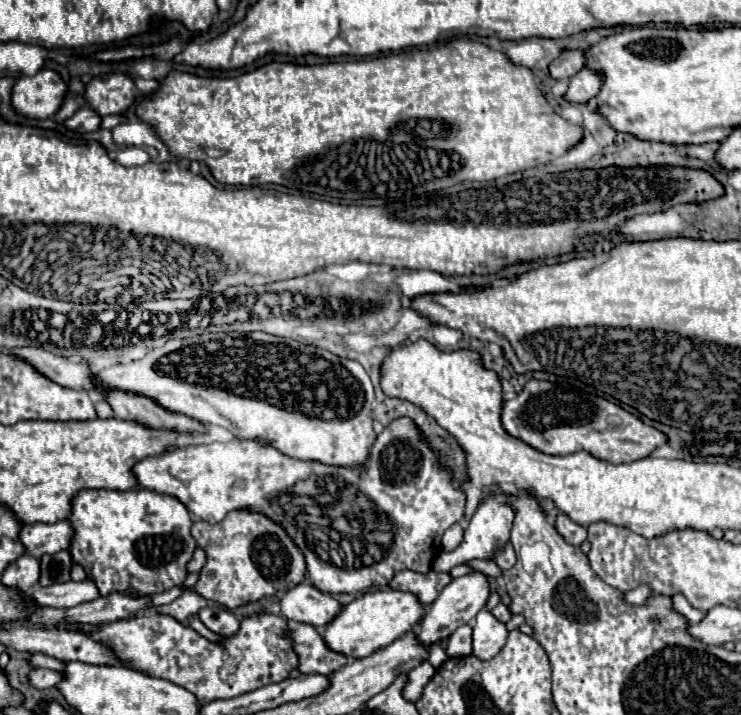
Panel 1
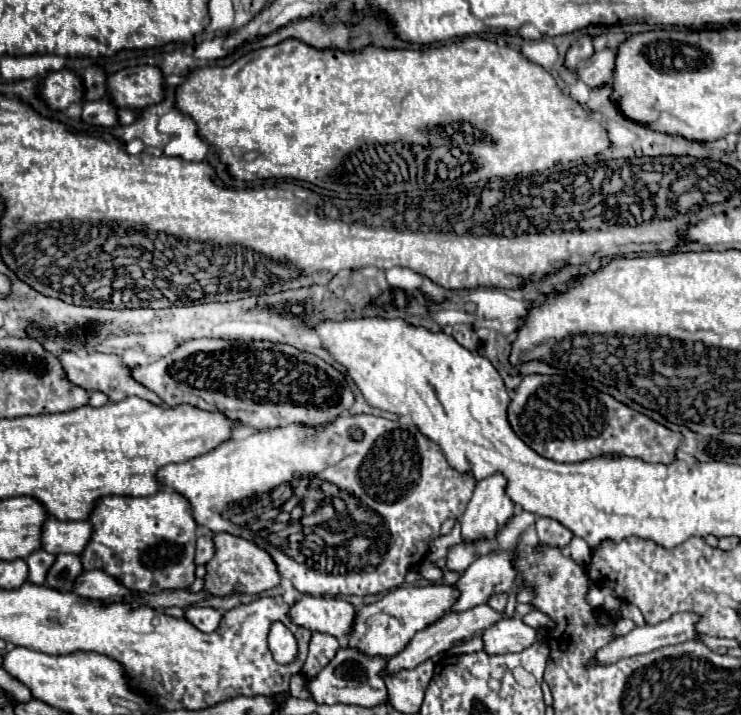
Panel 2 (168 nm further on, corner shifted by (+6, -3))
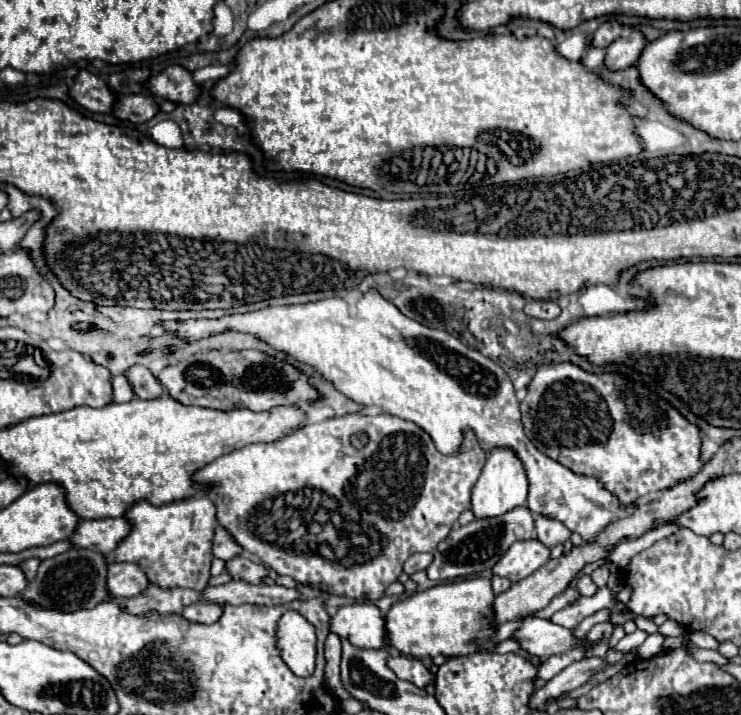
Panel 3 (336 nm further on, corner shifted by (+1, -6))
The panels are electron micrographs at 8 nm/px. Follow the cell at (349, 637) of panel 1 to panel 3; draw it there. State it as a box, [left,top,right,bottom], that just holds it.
[385,578,495,658]

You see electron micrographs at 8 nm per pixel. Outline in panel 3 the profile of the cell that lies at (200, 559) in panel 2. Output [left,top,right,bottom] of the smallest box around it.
[213,526,241,560]

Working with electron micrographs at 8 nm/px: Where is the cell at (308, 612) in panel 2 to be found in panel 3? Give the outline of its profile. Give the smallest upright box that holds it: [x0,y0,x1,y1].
[329,604,385,648]

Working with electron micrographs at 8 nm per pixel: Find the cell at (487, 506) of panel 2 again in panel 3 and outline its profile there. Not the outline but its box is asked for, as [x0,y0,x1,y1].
[471,448,527,520]

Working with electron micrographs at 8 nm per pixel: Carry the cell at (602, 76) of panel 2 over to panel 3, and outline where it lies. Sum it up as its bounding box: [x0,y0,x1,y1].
[605,30,645,72]

